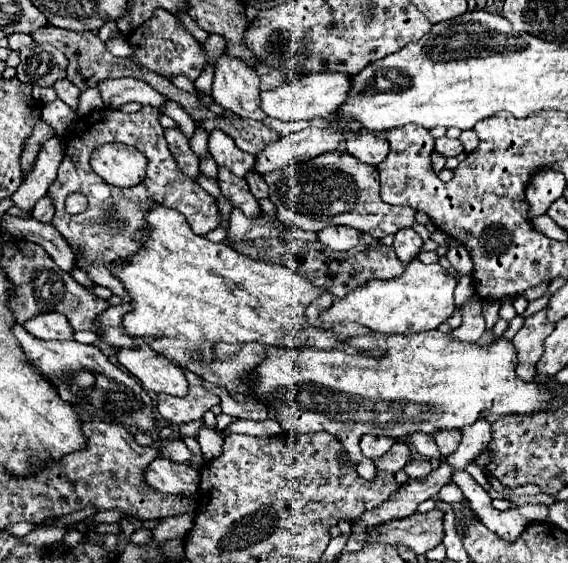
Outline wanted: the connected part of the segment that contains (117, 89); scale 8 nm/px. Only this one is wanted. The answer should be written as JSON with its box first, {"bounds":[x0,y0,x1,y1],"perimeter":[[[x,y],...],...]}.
{"bounds":[97,78,167,108],"perimeter":[[[111,78],[103,80],[103,84],[97,86],[103,104],[109,108],[119,108],[127,102],[139,102],[139,104],[151,104],[161,106],[167,98],[147,86],[143,80],[131,80],[131,78]]]}

